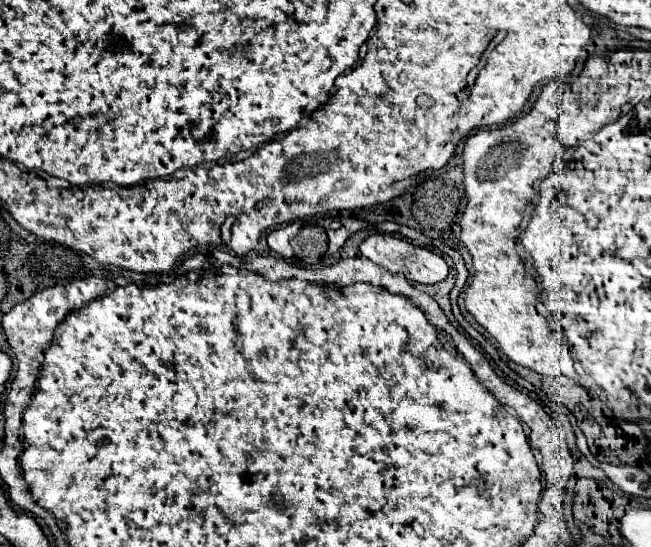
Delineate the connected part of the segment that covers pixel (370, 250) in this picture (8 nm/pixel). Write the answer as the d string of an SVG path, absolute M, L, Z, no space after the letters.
M376 233L376 235L370 235L366 241L362 241L360 253L370 261L374 261L376 265L386 267L390 273L404 273L404 277L410 283L438 283L448 277L448 265L440 255L386 233Z

